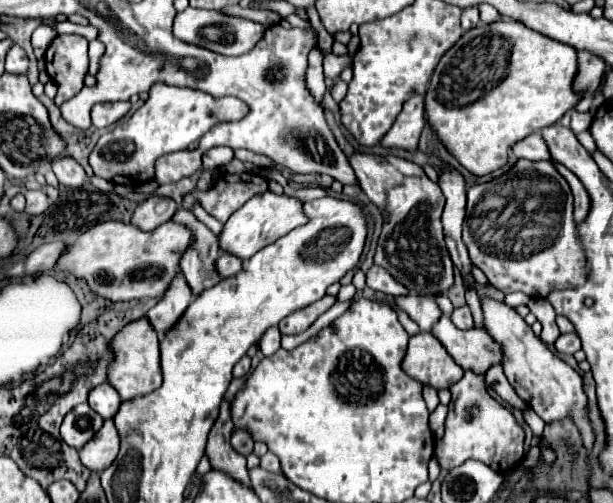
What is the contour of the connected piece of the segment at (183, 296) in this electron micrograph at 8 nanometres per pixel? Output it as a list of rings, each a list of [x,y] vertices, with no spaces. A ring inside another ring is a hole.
[[[178,274],[170,284],[168,292],[162,296],[162,300],[148,312],[148,320],[152,328],[158,332],[158,338],[162,338],[170,328],[174,328],[174,324],[182,318],[182,312],[186,312],[190,300],[192,292],[184,276]]]

